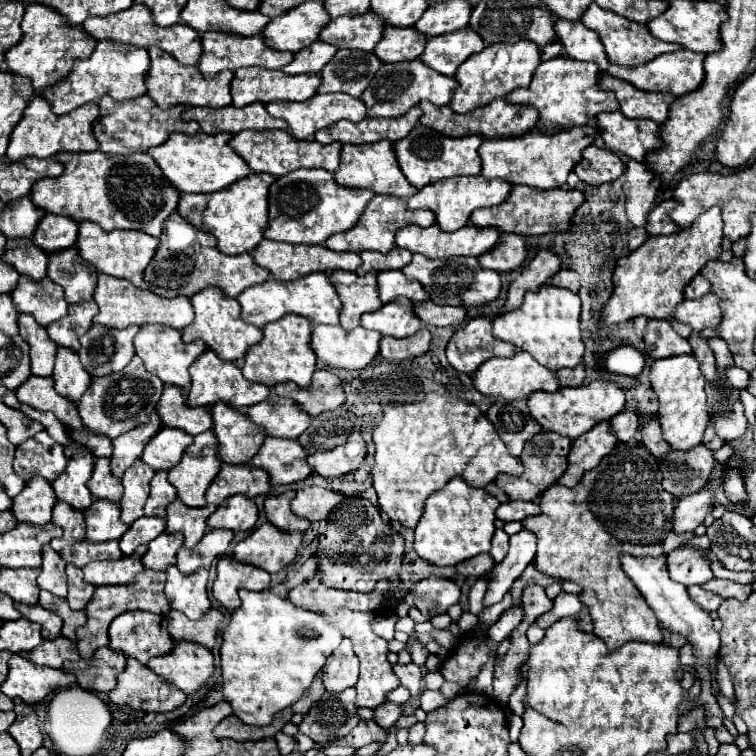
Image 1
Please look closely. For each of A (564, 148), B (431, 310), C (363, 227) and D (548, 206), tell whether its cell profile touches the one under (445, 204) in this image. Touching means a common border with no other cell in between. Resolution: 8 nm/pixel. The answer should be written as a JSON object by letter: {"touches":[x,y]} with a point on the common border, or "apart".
{"A":{"touches":[497,178]},"B":"apart","C":{"touches":[433,212]},"D":{"touches":[489,206]}}

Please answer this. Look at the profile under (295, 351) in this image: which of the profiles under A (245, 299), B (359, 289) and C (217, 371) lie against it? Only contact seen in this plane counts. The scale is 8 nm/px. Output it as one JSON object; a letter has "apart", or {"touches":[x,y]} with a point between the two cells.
{"A":{"touches":[290,314]},"B":"apart","C":{"touches":[253,381]}}

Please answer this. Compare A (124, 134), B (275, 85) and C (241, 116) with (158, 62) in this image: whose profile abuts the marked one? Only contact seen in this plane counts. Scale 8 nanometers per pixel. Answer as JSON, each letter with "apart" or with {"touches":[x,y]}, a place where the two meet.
{"A":{"touches":[160,107]},"B":{"touches":[230,88]},"C":{"touches":[209,107]}}

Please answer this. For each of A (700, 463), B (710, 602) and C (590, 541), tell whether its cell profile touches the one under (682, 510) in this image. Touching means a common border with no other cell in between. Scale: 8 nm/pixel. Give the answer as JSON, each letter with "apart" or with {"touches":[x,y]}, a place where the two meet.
{"A":{"touches":[693,493]},"B":"apart","C":{"touches":[671,518]}}

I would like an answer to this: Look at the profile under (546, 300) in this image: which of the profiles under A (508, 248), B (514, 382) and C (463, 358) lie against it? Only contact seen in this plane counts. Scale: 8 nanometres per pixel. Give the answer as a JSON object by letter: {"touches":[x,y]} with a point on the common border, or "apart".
{"A":"apart","B":{"touches":[537,361]},"C":{"touches":[500,339]}}

